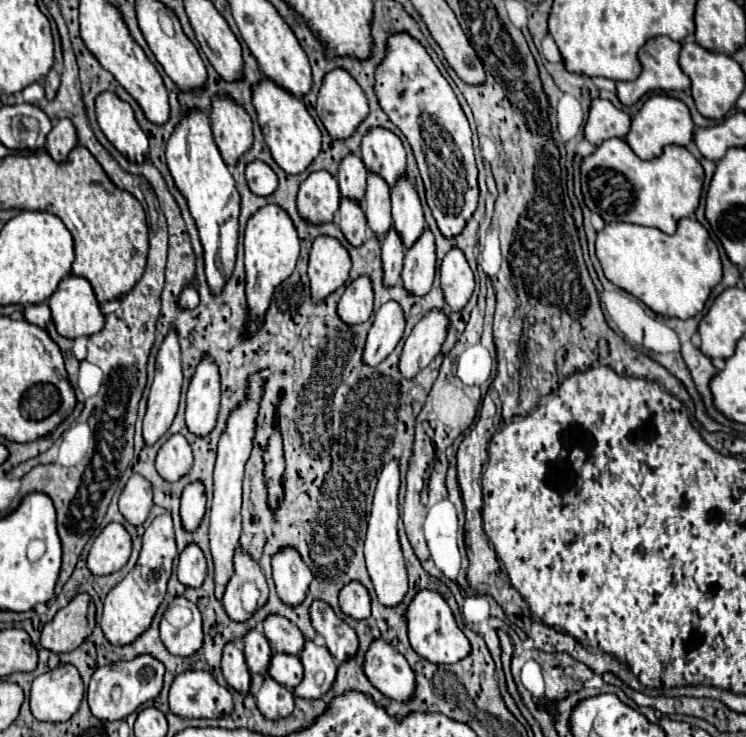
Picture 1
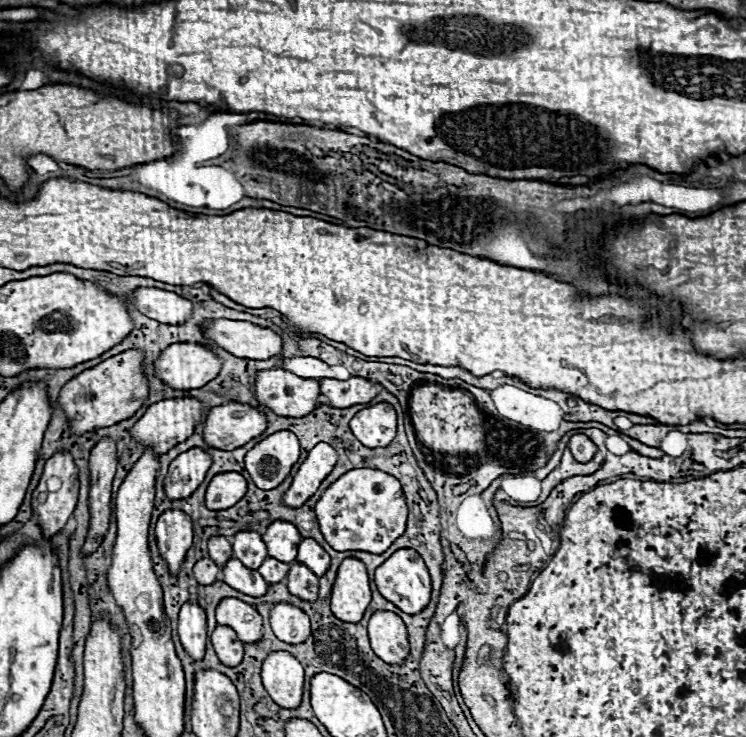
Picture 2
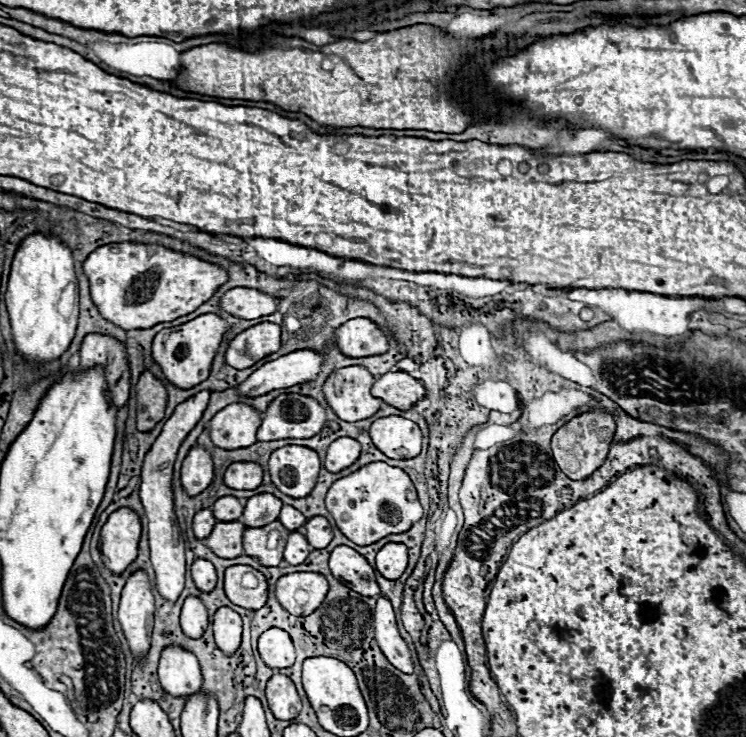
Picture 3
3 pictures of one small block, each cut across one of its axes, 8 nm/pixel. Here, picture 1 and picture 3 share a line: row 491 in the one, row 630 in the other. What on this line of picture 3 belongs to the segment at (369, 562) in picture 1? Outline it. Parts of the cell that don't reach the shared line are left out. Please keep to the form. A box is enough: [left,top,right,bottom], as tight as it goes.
[374,598,414,674]

